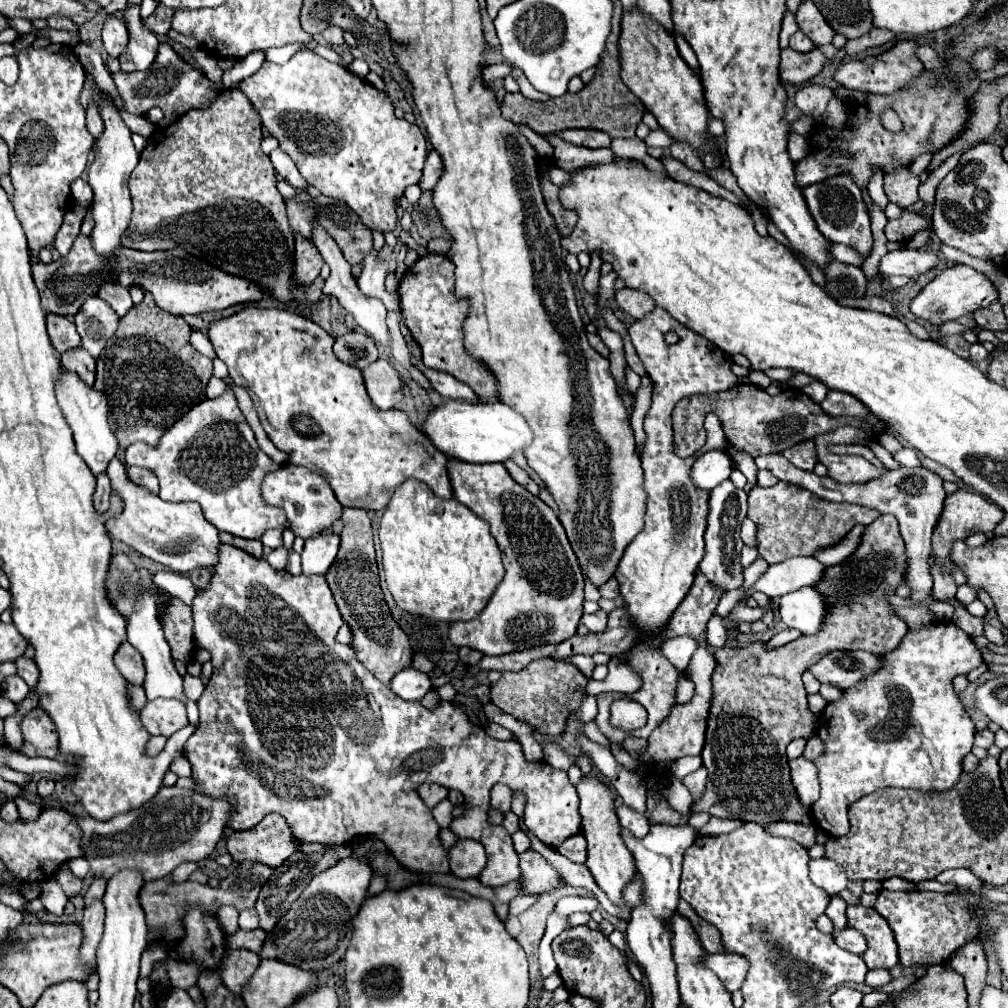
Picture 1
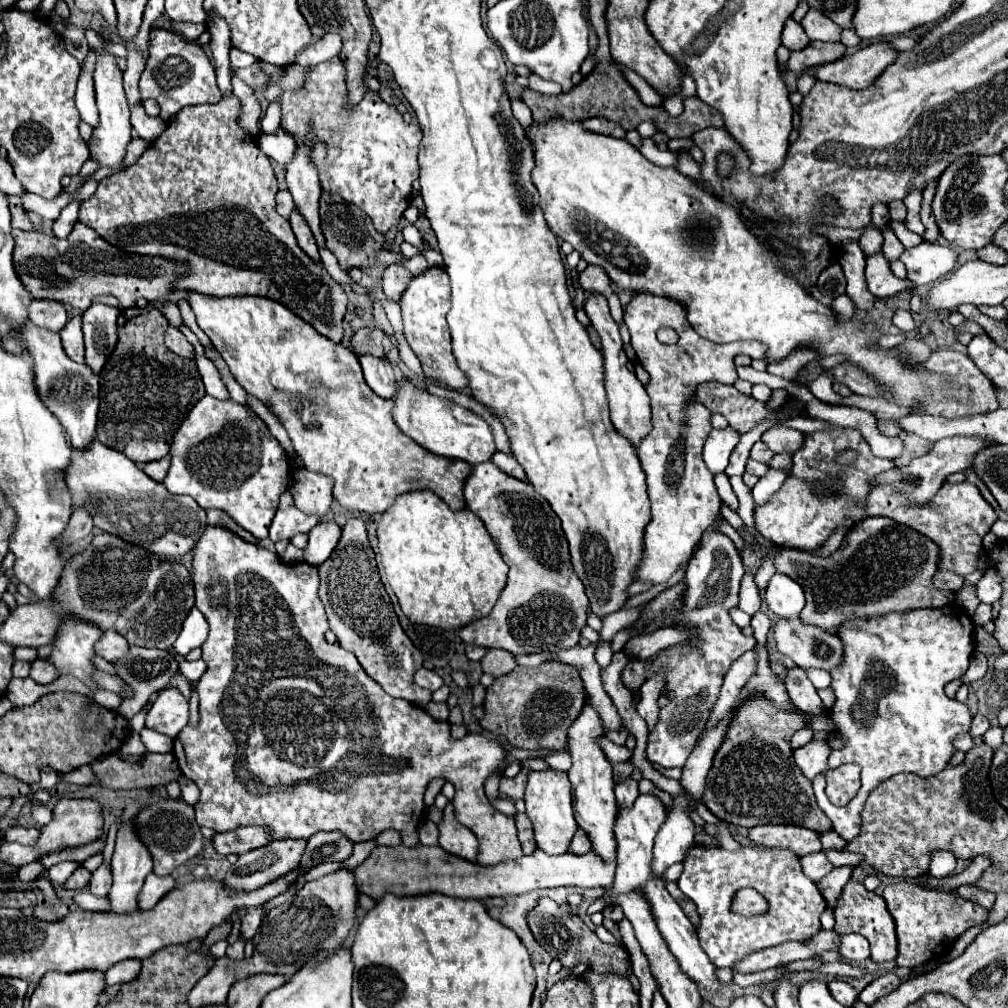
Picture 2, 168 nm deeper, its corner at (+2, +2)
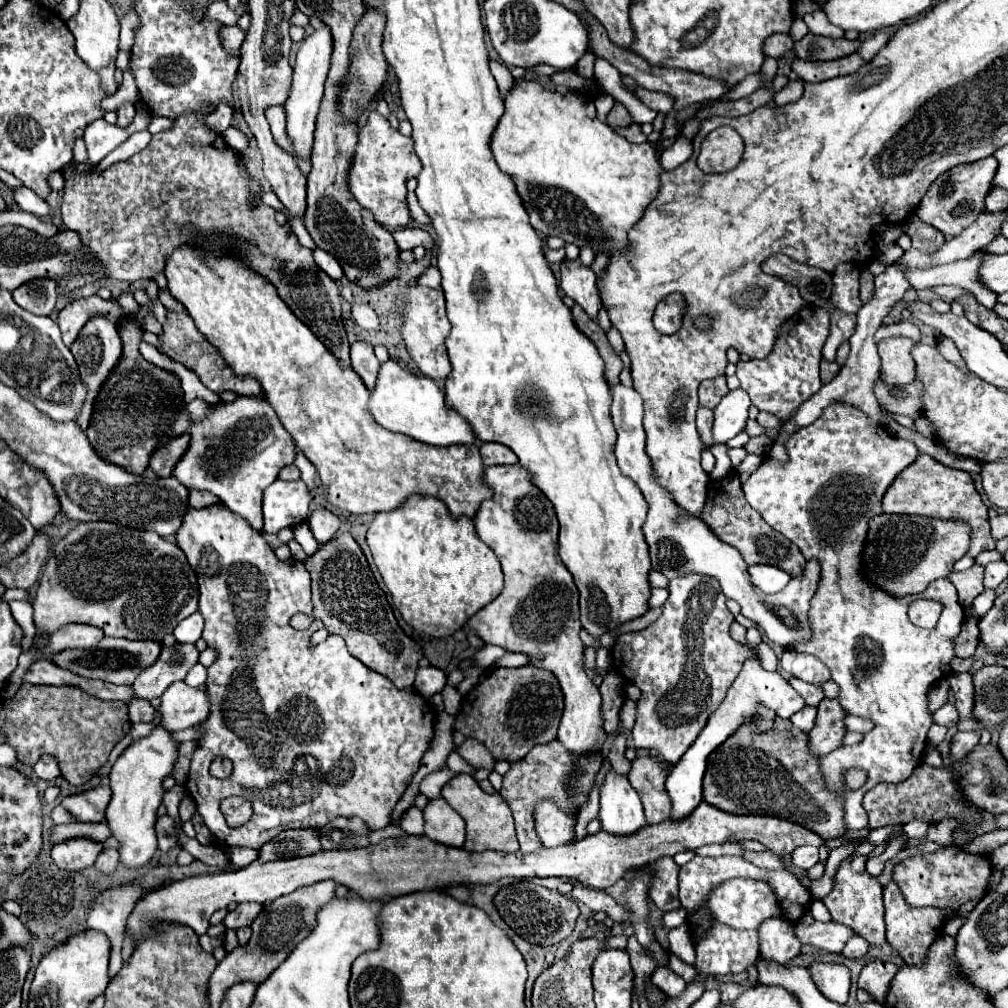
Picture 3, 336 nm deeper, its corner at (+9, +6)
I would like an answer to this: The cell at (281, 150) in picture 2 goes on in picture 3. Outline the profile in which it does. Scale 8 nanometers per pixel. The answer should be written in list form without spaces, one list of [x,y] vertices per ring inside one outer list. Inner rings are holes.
[[[229,126],[223,134],[221,134],[223,138],[225,138],[225,142],[233,148],[233,150],[237,150],[237,152],[245,152],[247,150],[247,138],[237,130],[237,128],[233,128],[233,126]]]

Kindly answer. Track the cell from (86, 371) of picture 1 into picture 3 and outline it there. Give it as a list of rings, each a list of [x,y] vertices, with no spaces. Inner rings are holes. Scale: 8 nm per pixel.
[[[87,296],[87,298],[79,298],[69,302],[57,318],[61,336],[63,336],[63,344],[71,346],[79,334],[79,330],[87,324],[89,318],[93,318],[95,314],[105,316],[107,320],[111,320],[113,324],[119,322],[119,318],[125,318],[121,306],[115,300],[103,300],[99,296]]]

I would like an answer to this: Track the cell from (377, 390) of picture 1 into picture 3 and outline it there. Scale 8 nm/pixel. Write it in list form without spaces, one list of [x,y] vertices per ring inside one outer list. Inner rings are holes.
[[[367,342],[351,344],[351,368],[359,374],[363,384],[373,390],[379,374],[379,360],[373,354],[373,346]]]

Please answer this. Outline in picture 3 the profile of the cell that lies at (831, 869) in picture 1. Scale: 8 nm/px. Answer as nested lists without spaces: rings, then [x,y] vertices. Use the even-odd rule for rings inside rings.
[[[799,846],[797,850],[791,852],[791,862],[801,868],[801,870],[809,870],[811,866],[815,866],[819,860],[819,850],[815,846]]]

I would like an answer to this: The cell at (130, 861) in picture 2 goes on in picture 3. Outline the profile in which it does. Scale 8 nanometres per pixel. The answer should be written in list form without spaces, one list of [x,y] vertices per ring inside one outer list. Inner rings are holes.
[[[155,726],[149,736],[131,742],[109,772],[113,798],[107,808],[107,822],[113,836],[121,842],[119,858],[127,868],[145,866],[157,852],[155,818],[165,794],[163,780],[171,776],[177,762],[177,748],[179,742],[173,738],[173,732],[163,730],[163,726]]]

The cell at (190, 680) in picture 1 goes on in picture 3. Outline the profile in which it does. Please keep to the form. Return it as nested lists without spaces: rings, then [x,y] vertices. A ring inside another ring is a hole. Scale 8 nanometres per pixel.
[[[103,638],[99,646],[91,646],[87,650],[63,650],[55,654],[55,664],[65,666],[67,670],[73,670],[73,674],[79,674],[81,678],[99,678],[103,682],[111,684],[133,684],[135,678],[155,662],[159,656],[159,644],[157,642],[131,642],[127,638]]]

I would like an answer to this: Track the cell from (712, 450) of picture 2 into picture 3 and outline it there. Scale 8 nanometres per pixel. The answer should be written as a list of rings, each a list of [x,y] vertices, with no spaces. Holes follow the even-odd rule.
[[[741,388],[731,390],[729,394],[723,396],[723,400],[715,408],[715,424],[713,424],[715,444],[727,442],[745,428],[749,406],[751,406],[749,394]]]

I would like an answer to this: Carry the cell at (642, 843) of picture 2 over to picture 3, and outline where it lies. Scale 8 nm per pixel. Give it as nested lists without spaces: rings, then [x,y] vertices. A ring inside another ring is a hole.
[[[613,768],[607,770],[599,786],[599,800],[599,820],[603,824],[603,830],[625,836],[645,826],[639,794],[631,788],[629,780],[615,774]]]

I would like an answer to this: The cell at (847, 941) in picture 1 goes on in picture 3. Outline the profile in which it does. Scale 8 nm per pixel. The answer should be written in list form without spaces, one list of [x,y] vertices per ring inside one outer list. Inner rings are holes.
[[[853,936],[843,948],[843,954],[847,958],[863,958],[867,952],[869,952],[869,942],[861,936]]]

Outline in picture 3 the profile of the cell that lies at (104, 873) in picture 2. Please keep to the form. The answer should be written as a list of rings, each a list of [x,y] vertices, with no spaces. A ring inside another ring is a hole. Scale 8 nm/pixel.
[[[105,848],[105,850],[99,854],[97,862],[95,862],[95,870],[97,870],[97,874],[109,876],[109,874],[115,872],[117,862],[119,862],[119,852],[117,852],[117,848]]]

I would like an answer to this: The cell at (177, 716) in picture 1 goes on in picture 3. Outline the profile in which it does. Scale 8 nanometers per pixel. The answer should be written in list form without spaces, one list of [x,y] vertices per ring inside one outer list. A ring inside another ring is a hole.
[[[185,682],[171,684],[163,692],[161,706],[157,708],[157,716],[161,718],[159,724],[173,732],[203,722],[207,714],[209,714],[207,690],[187,686]]]

